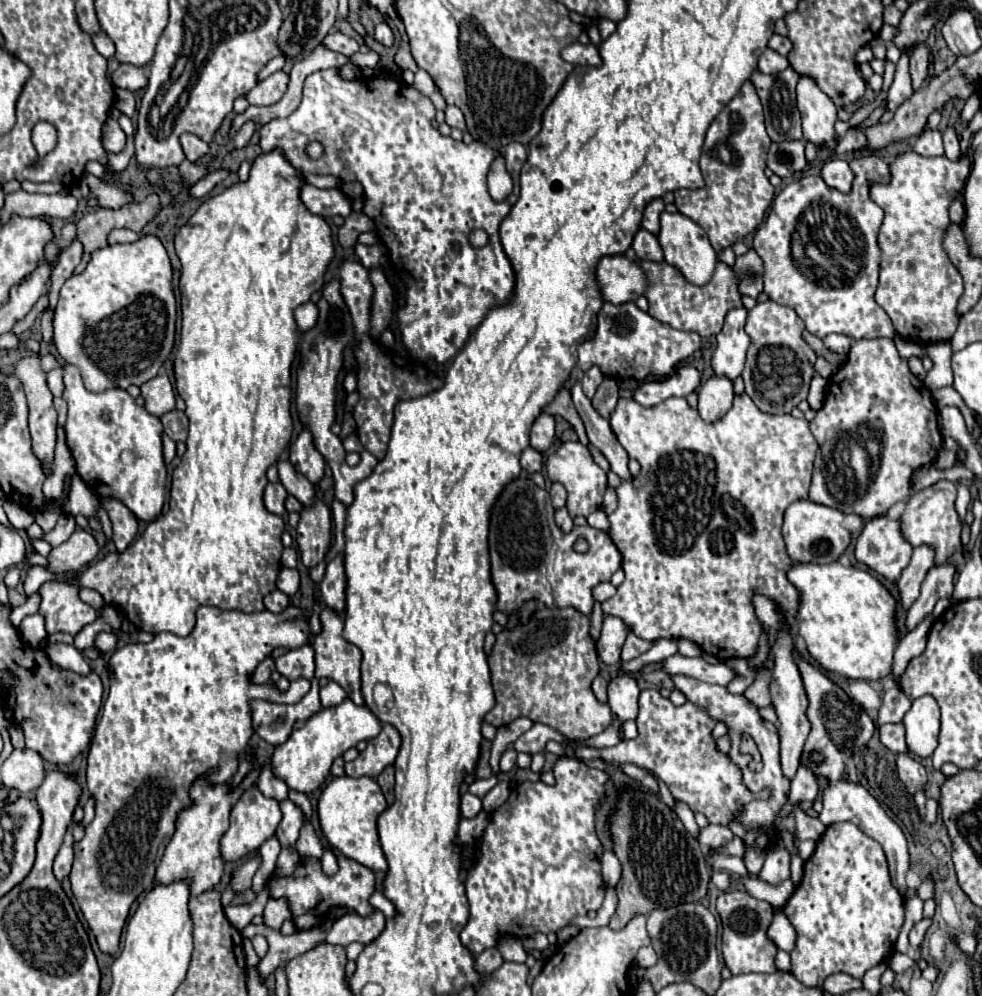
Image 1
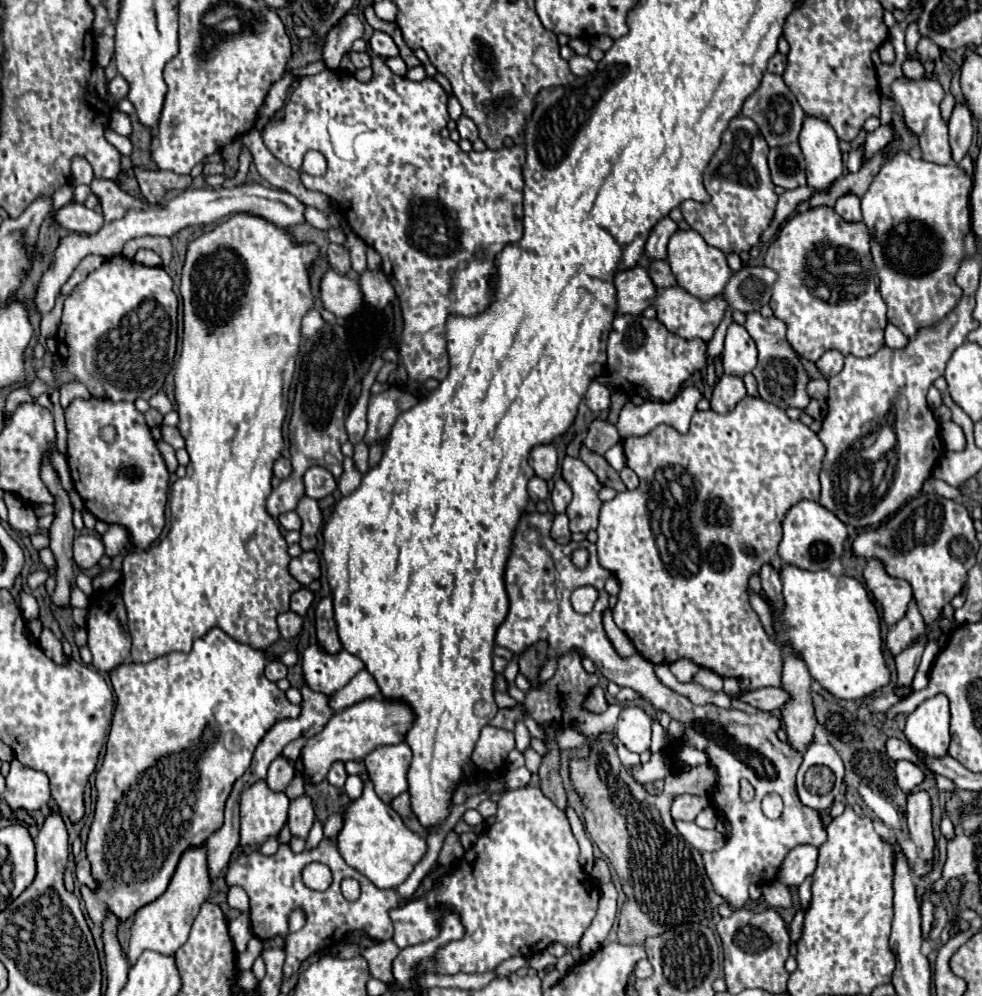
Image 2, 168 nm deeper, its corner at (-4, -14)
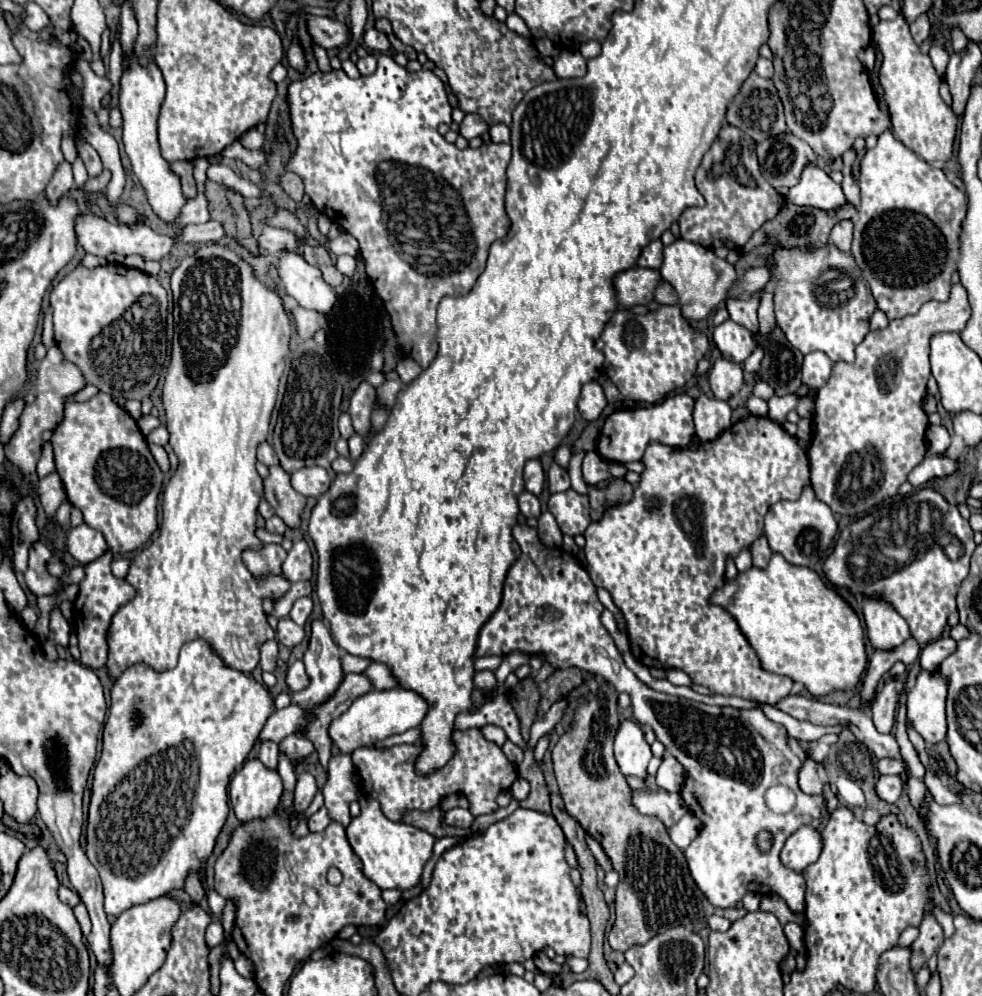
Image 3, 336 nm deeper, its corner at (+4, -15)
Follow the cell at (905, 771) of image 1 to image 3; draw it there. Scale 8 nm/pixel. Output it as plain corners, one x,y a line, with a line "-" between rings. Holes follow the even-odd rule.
928,902
924,908
924,918
920,922
920,936
910,944
910,948
912,948
912,958
910,958
912,970
918,972
920,966
928,962
928,958
938,950
938,946
942,942
944,942
944,936
942,936
942,928
934,916
934,904

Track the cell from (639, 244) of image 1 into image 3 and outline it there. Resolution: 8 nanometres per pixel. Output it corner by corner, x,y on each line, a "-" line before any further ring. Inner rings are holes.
660,280
658,288
654,292
654,300
658,304
676,304
678,302
678,296
674,296
674,288
666,280

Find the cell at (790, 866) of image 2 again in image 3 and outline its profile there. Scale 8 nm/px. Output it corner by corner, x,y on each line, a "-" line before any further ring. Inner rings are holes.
804,826
794,832
780,854
780,860
786,868
802,874
810,864
814,864
820,856
820,834
814,826

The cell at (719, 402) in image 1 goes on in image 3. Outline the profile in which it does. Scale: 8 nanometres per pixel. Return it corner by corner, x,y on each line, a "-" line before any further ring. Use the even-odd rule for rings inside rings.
718,358
708,372
708,380
710,380
710,390
718,400
730,400
740,392
744,384
742,366
732,364
726,358

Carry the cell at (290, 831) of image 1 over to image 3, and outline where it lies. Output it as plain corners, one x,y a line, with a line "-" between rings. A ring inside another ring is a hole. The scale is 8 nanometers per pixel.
302,772
298,776
298,782
296,782
296,790
294,790
294,812
302,812
308,808
308,804
312,802
314,794
316,794
316,780
312,774
308,772

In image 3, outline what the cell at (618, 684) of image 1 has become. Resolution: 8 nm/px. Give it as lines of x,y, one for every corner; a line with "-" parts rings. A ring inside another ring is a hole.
626,718
620,720
614,738
614,754
624,776
646,776
646,766
652,758
652,752
638,722

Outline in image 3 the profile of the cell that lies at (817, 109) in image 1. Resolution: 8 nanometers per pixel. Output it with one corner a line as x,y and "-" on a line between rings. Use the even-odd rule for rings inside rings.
808,164
802,170
800,182
790,188
786,202
796,204
796,206
814,206
822,210
834,210
840,208
846,198
840,188
822,168

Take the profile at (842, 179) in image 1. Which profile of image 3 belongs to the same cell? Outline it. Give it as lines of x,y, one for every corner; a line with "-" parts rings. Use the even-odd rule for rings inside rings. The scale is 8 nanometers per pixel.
840,220
830,232
830,242
836,244
840,250
848,252
850,244
852,244
852,232
854,232
852,220

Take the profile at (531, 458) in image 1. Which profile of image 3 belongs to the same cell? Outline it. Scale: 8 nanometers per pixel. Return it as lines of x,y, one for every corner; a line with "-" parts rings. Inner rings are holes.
524,490
522,494
520,494
520,498
518,498
518,504
520,504
520,512
528,518
528,516
540,516
540,500
538,500
538,496
534,496
532,492
528,492
528,490

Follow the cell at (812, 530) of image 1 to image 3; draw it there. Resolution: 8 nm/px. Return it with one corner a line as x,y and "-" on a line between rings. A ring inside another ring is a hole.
812,486
804,488
802,496
794,502
776,502
764,518
764,532
768,538
770,550
776,554
782,554
790,564
796,564
796,566
814,566
816,562
824,560
836,536
836,530
838,530
838,524
832,510
814,496

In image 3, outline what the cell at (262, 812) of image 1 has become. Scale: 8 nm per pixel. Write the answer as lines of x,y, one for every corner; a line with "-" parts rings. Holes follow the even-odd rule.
250,758
232,776
228,792
234,814
244,824
276,812
282,796
282,780
276,770
268,770
258,758

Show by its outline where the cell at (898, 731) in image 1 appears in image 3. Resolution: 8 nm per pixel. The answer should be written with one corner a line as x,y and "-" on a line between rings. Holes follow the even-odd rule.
882,775
876,784
876,792
882,800
894,804
894,800
898,800
898,796
902,793
903,785
900,775

